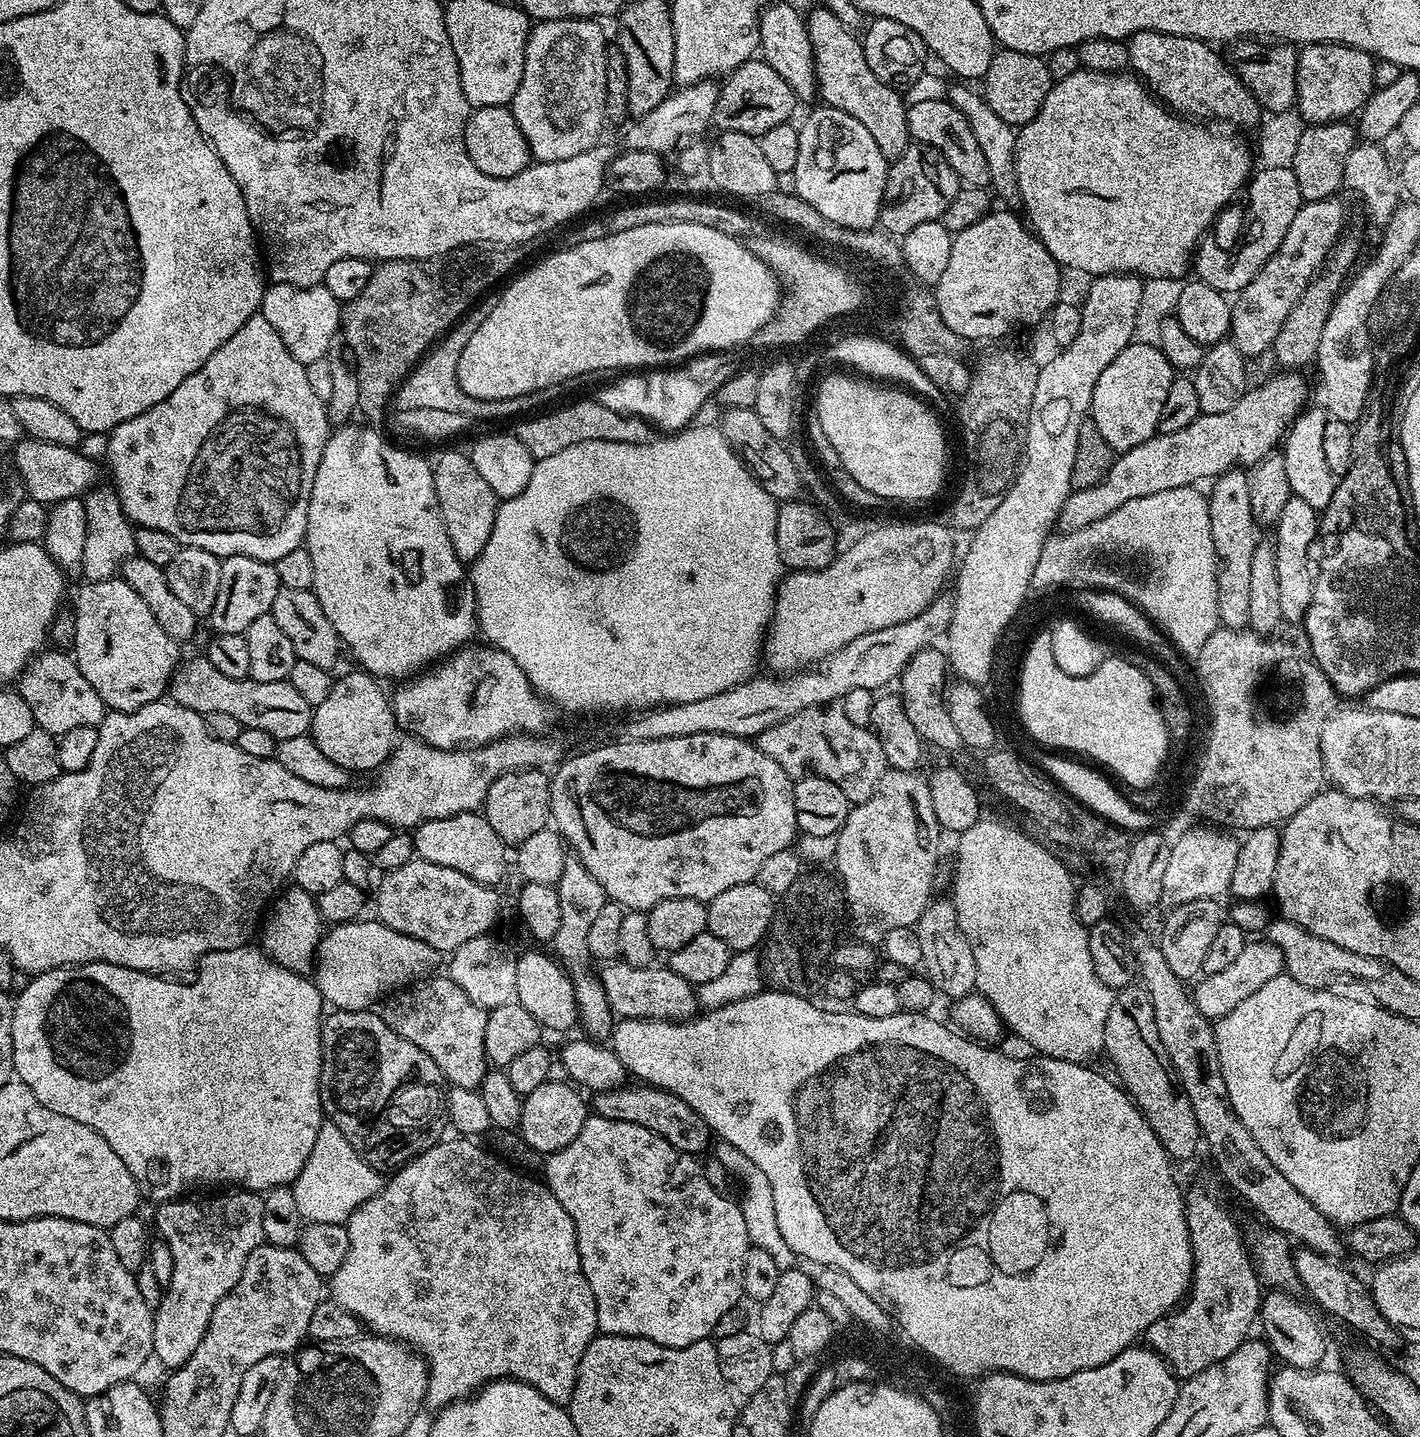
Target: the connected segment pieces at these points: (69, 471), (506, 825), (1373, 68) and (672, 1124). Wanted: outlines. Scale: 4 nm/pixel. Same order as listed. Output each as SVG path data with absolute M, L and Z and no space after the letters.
M21 438L11 445L10 459L22 478L27 499L36 500L45 506L83 497L84 493L97 483L97 461L86 458L76 448L58 446L54 442Z
M519 768L517 772L502 774L486 794L482 815L505 846L526 842L526 838L538 834L538 830L549 827L552 815L549 773L538 768Z
M1306 44L1296 57L1296 102L1295 111L1308 124L1329 124L1335 120L1347 121L1355 117L1364 103L1376 91L1377 61L1368 52L1351 48L1345 44Z
M636 1086L640 1088L613 1088L611 1092L598 1092L591 1097L591 1107L595 1115L602 1118L610 1118L618 1122L634 1122L634 1126L642 1126L670 1142L683 1152L693 1154L707 1153L710 1148L710 1129L702 1118L702 1114L697 1114L695 1110L690 1110L682 1098L678 1098L669 1092L663 1092L660 1088L651 1086Z

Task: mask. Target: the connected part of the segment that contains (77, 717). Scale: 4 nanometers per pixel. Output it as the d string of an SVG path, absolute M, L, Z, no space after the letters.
M48 651L33 656L18 677L18 690L30 705L37 728L57 737L77 726L99 726L104 721L106 709L102 698L98 698L98 690L82 678L82 670L78 670L75 659L67 651Z

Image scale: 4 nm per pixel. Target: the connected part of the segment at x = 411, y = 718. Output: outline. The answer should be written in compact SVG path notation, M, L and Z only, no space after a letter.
M475 644L444 657L423 674L403 681L397 687L400 689L391 693L397 725L403 731L405 728L409 737L435 748L463 748L513 734L540 734L547 729L544 727L553 709L533 690L522 666L502 650Z

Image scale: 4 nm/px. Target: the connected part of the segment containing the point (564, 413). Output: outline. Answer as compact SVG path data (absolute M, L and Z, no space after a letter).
M599 399L580 400L577 404L564 404L545 416L533 415L531 418L524 418L517 428L514 428L514 435L520 439L522 446L530 450L532 459L535 461L542 458L550 458L550 454L559 454L566 450L574 442L590 442L601 440L602 442L630 442L631 444L648 444L654 438L654 429L647 420L641 416L623 416L621 412L610 410Z

